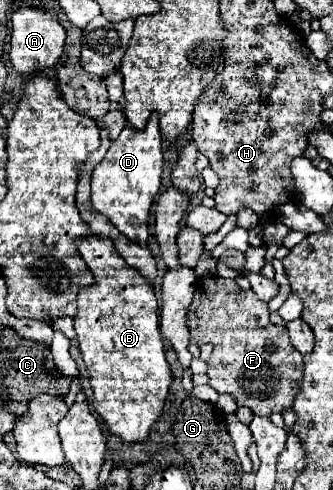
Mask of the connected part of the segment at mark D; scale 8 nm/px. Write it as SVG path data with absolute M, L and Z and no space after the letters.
M152 112L148 124L142 132L134 128L124 128L116 140L112 140L110 150L102 162L92 172L92 206L104 214L126 238L138 246L148 244L148 220L150 206L160 188L162 176L162 138L158 130L158 114Z

